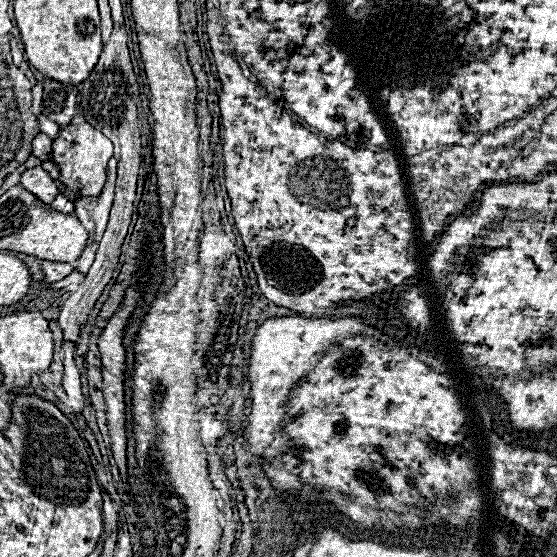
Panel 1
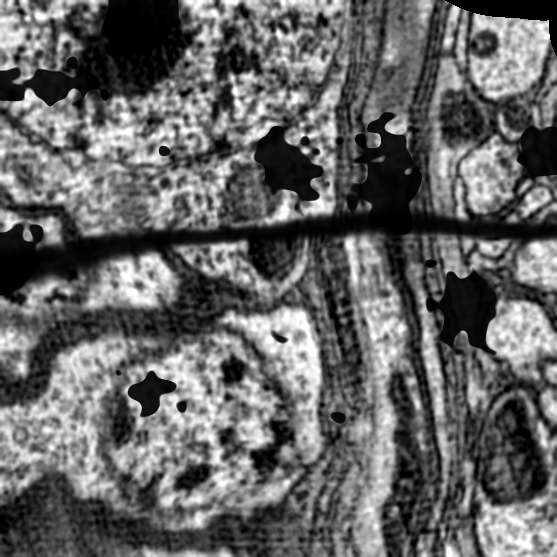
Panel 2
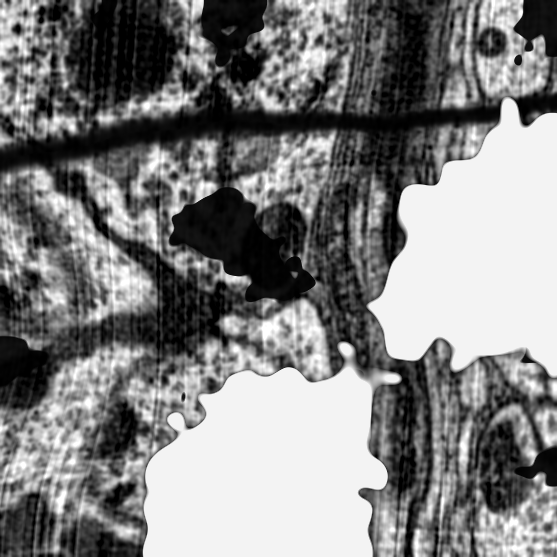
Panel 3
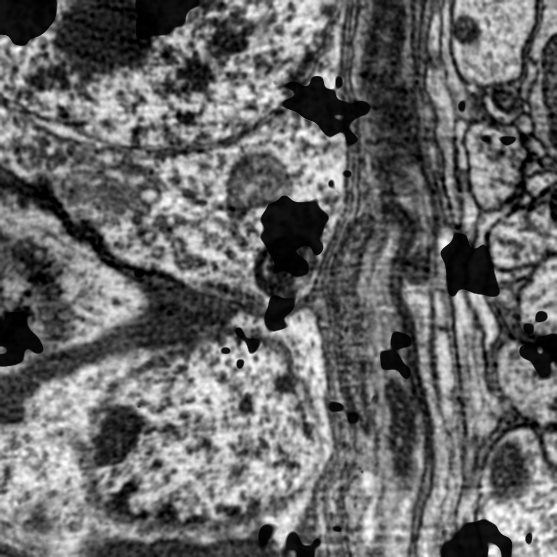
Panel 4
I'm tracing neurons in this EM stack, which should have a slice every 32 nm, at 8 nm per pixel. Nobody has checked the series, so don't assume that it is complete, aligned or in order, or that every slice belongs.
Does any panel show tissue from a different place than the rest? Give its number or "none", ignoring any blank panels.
none

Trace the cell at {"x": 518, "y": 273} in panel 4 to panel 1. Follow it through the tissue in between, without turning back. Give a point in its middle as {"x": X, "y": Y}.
{"x": 55, "y": 271}

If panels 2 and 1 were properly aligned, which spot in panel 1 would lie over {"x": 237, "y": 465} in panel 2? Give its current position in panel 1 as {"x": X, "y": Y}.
{"x": 321, "y": 461}

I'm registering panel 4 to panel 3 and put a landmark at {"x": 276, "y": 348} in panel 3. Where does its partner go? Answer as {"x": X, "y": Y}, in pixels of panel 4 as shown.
{"x": 280, "y": 347}

